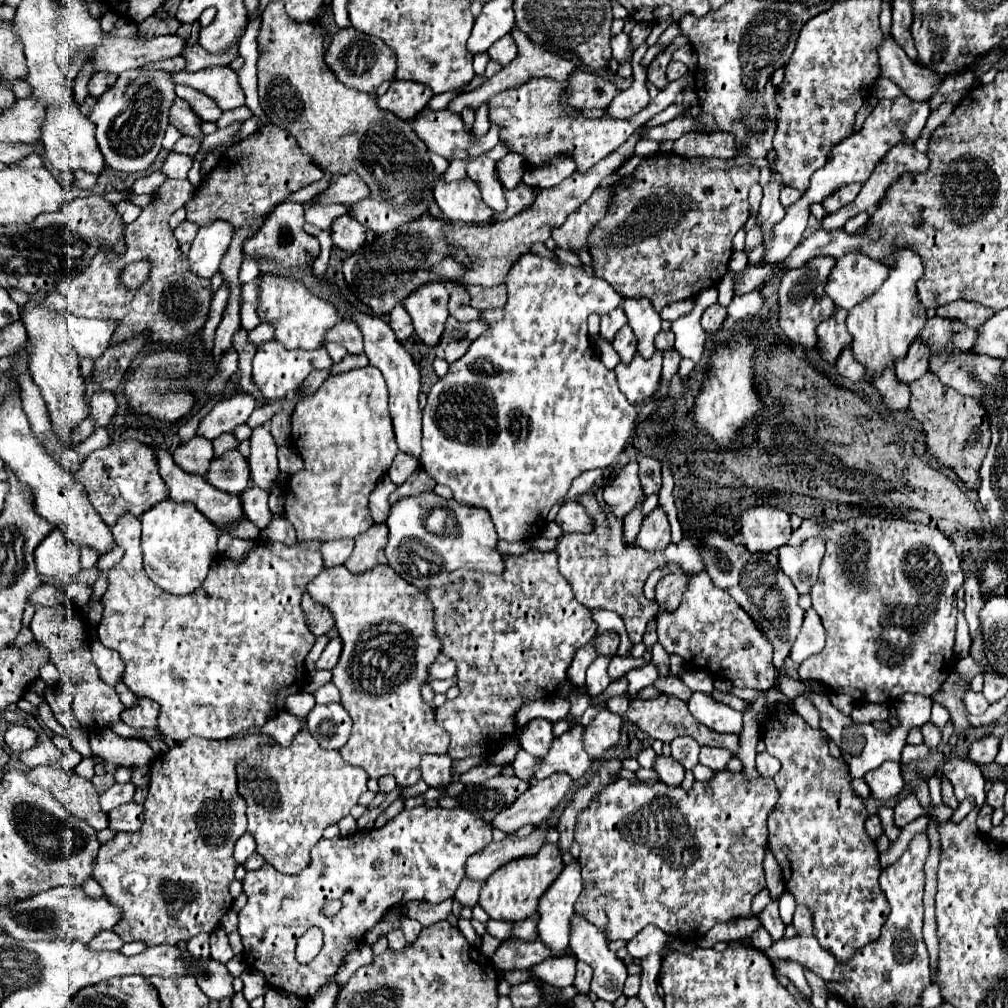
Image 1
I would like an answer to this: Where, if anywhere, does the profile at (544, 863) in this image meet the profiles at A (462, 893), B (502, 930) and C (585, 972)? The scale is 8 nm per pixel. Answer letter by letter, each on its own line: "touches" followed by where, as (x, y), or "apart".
A: touches (479, 892)
B: touches (502, 919)
C: apart

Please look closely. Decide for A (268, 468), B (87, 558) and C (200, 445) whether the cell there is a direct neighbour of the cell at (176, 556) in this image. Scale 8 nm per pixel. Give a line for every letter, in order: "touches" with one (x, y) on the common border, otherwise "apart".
A: apart
B: apart
C: apart

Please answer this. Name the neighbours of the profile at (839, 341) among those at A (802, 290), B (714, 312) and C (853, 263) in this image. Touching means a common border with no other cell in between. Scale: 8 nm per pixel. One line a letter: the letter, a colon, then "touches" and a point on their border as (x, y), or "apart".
A: touches (819, 325)
B: apart
C: touches (841, 307)

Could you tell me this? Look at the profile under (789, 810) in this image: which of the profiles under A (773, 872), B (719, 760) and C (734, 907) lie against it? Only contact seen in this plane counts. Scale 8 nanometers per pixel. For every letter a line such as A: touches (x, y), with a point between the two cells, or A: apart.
A: touches (779, 866)
B: apart
C: touches (770, 811)

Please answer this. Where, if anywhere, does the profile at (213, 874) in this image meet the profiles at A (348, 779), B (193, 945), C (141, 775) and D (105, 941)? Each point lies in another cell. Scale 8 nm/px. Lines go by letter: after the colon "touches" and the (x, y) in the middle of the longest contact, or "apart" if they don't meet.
A: touches (237, 782)
B: touches (199, 933)
C: touches (149, 775)
D: touches (118, 936)

